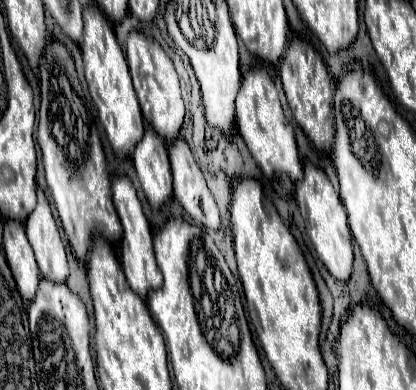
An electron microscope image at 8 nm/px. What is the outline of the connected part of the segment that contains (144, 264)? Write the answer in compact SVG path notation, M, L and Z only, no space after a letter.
M115 176L113 178L113 204L115 204L115 210L117 210L119 220L123 224L121 266L123 266L125 278L127 278L131 290L135 294L139 294L141 298L145 298L149 290L161 288L161 272L157 268L155 254L153 254L153 236L151 236L149 222L147 222L147 218L143 214L137 192L135 192L135 188L133 188L133 184L131 184L131 180L127 176Z

